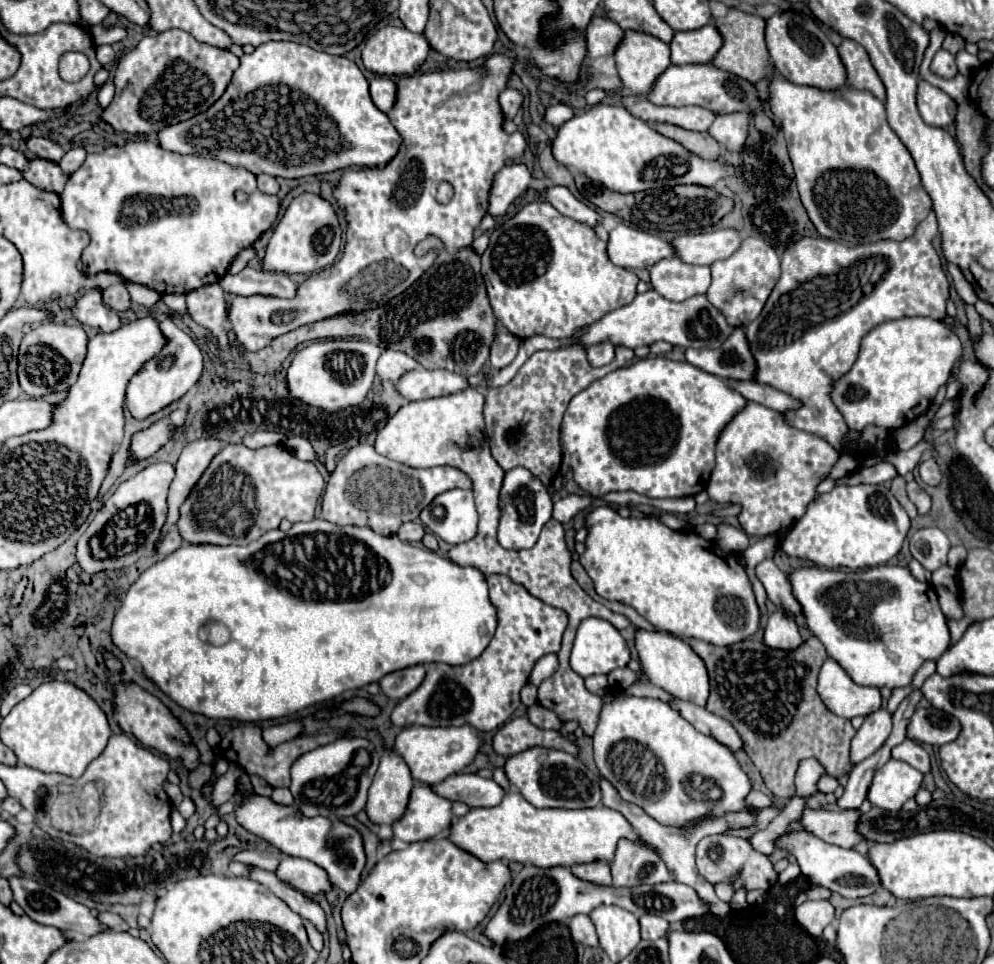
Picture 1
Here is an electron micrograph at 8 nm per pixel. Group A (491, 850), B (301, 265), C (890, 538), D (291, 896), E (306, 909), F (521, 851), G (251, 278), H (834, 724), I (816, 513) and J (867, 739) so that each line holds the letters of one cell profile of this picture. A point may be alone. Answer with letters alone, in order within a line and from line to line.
A F
B
C I
D E
G
H
J

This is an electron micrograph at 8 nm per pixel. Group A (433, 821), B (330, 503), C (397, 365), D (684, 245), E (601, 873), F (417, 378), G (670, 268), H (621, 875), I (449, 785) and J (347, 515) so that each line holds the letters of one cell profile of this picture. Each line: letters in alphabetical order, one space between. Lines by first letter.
A
B J
C
D
E
F
G
H
I

